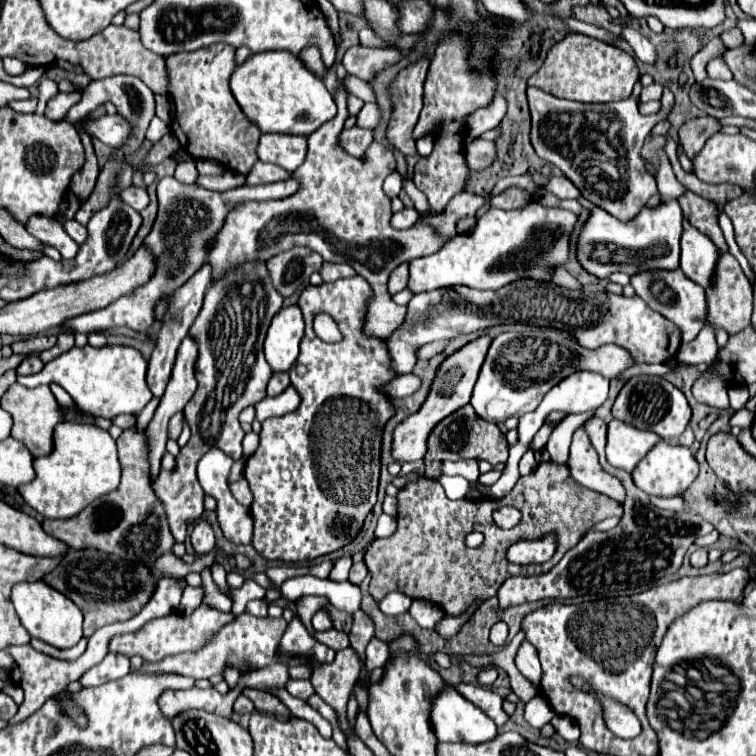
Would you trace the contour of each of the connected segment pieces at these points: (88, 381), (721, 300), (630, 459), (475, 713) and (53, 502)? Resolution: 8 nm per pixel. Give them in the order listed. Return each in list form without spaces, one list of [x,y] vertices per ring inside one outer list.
[[[85,345],[69,349],[61,357],[45,363],[43,371],[27,377],[17,377],[17,381],[25,387],[57,383],[71,395],[71,399],[81,409],[87,409],[97,417],[115,419],[121,413],[141,413],[141,409],[151,401],[153,395],[147,387],[145,373],[147,359],[143,359],[143,355],[133,347],[107,345],[103,349],[95,349],[91,345]]]
[[[723,253],[719,257],[719,265],[715,267],[715,285],[711,285],[711,289],[705,289],[705,293],[707,293],[707,323],[713,327],[713,331],[725,329],[731,335],[739,333],[739,329],[745,329],[749,325],[753,311],[753,287],[731,253]]]
[[[613,419],[607,423],[607,461],[613,467],[633,471],[657,441],[659,437],[655,433],[635,429],[623,421]]]
[[[449,683],[443,685],[439,697],[431,701],[431,727],[439,741],[451,743],[485,743],[497,735],[495,723],[463,695],[455,693]]]
[[[59,423],[53,431],[53,451],[47,457],[33,459],[33,469],[35,479],[19,487],[19,493],[29,507],[47,519],[75,517],[97,497],[115,491],[121,479],[115,439],[93,425]]]

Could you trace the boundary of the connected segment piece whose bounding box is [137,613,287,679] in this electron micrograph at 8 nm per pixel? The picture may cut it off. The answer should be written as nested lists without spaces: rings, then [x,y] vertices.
[[[241,613],[237,617],[237,621],[231,621],[231,625],[225,625],[223,629],[219,629],[219,633],[215,633],[215,637],[211,637],[211,641],[207,641],[207,645],[203,645],[203,649],[171,655],[155,665],[143,663],[137,671],[139,673],[179,673],[179,675],[187,675],[187,677],[195,677],[195,679],[209,679],[213,675],[221,675],[225,669],[225,663],[231,663],[237,669],[245,661],[251,661],[253,665],[263,667],[263,663],[271,663],[271,657],[275,655],[275,647],[279,645],[279,639],[281,639],[285,627],[287,627],[287,623],[283,617],[259,619],[249,613]]]

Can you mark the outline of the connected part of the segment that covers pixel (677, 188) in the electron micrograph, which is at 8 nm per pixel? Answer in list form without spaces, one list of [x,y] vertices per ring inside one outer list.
[[[661,151],[659,155],[661,155],[661,167],[659,167],[659,173],[657,173],[659,193],[661,193],[665,199],[677,199],[677,197],[681,197],[687,189],[685,189],[685,187],[675,179],[667,155],[665,155],[663,151]]]

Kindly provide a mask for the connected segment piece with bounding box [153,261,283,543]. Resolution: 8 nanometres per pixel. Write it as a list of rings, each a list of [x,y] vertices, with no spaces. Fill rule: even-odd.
[[[249,261],[249,263],[239,265],[239,269],[225,271],[225,275],[221,279],[213,281],[213,285],[205,293],[203,309],[199,311],[197,319],[189,327],[189,337],[195,337],[195,341],[199,345],[199,357],[195,361],[197,391],[183,409],[185,421],[191,427],[191,439],[179,451],[179,455],[175,459],[177,461],[175,469],[161,471],[155,485],[153,485],[155,495],[159,497],[159,501],[163,501],[163,507],[167,509],[169,529],[171,529],[171,535],[175,537],[175,543],[185,541],[187,519],[197,519],[203,513],[205,493],[197,481],[197,463],[203,457],[203,453],[207,453],[211,447],[217,447],[217,449],[223,449],[223,453],[227,453],[229,457],[241,457],[241,441],[243,441],[245,433],[239,425],[239,413],[249,405],[257,405],[265,397],[265,387],[267,387],[273,371],[265,361],[263,341],[265,341],[267,327],[269,327],[273,315],[281,309],[281,305],[283,305],[283,295],[279,295],[277,289],[273,287],[267,263],[265,261]]]

